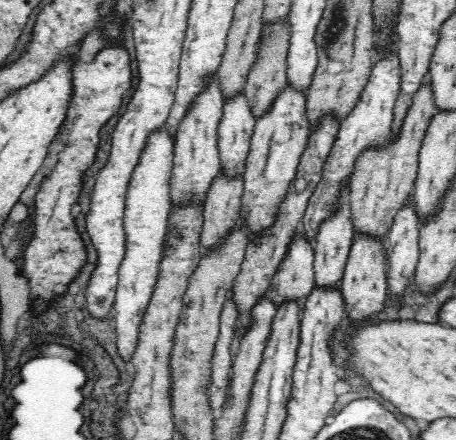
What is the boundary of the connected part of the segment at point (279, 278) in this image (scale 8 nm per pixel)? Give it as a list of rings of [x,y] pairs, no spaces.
[[[299,227],[291,237],[287,252],[271,279],[269,295],[275,305],[287,299],[297,299],[303,306],[303,301],[315,285],[313,261],[313,245],[307,239],[304,229]]]

